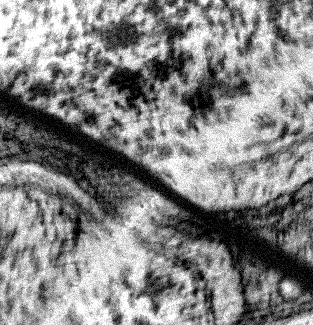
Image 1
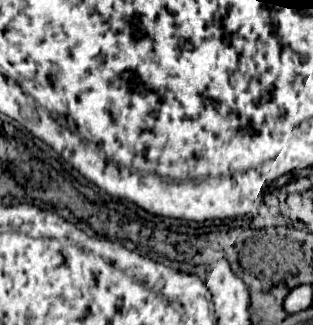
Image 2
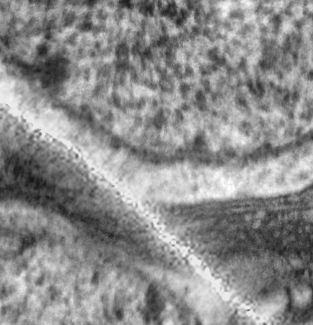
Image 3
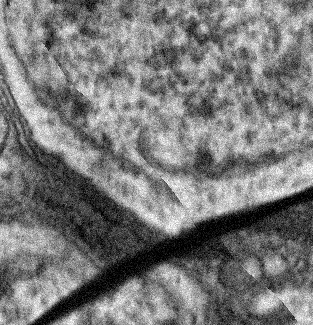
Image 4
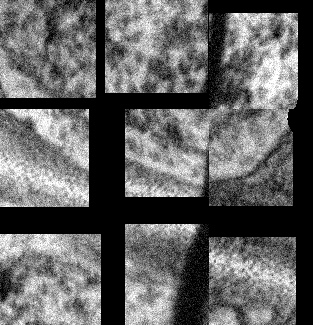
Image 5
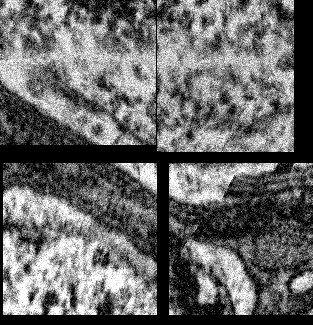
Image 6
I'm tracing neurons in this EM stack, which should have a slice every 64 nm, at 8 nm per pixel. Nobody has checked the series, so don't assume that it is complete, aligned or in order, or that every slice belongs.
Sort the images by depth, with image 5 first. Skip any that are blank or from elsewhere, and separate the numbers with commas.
5, 4, 3, 6, 1, 2

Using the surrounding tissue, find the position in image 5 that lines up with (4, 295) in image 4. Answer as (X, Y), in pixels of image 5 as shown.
(14, 291)

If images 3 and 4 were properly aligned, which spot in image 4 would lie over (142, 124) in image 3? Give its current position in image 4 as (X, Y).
(139, 126)

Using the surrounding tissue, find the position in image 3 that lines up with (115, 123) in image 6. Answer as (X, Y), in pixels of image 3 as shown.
(110, 139)

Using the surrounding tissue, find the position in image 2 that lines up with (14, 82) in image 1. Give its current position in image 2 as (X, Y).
(18, 72)

